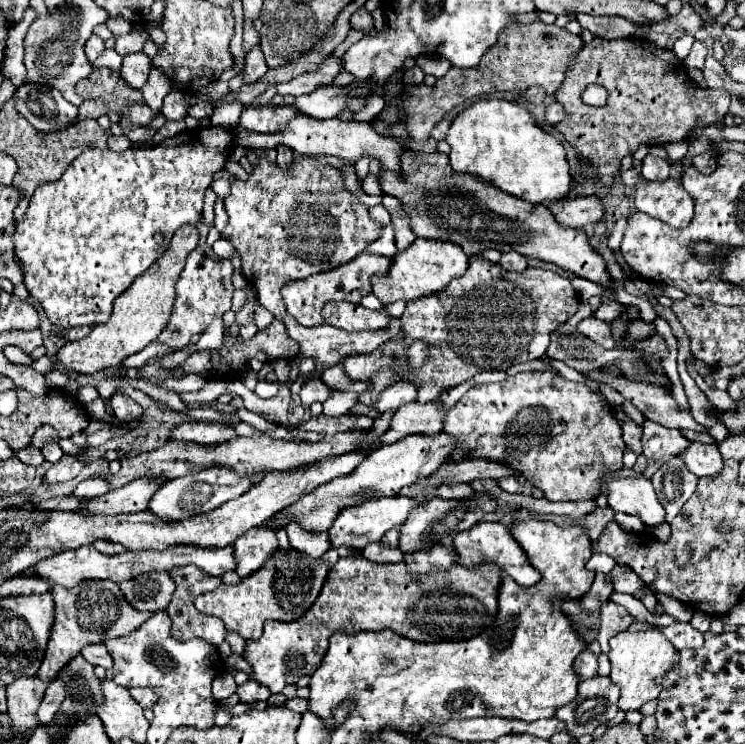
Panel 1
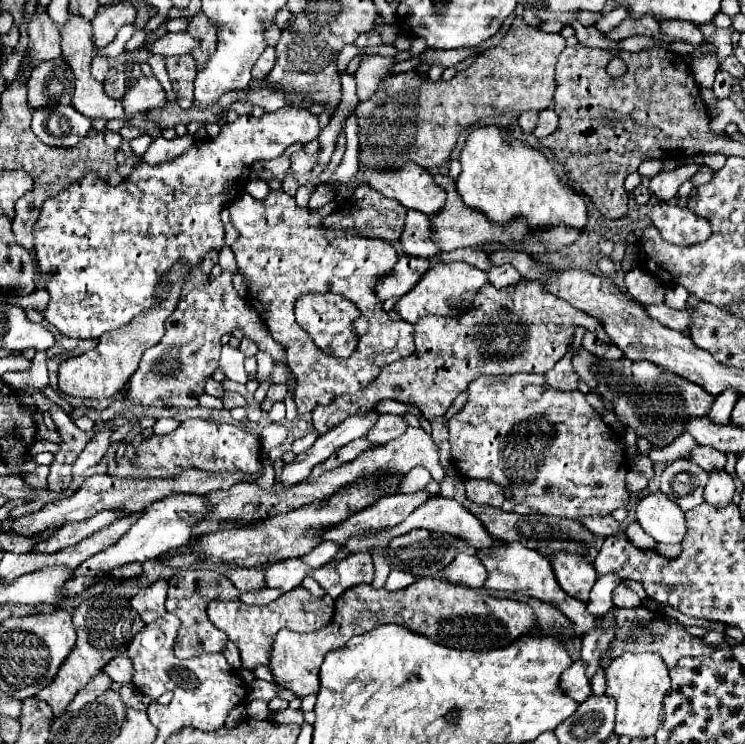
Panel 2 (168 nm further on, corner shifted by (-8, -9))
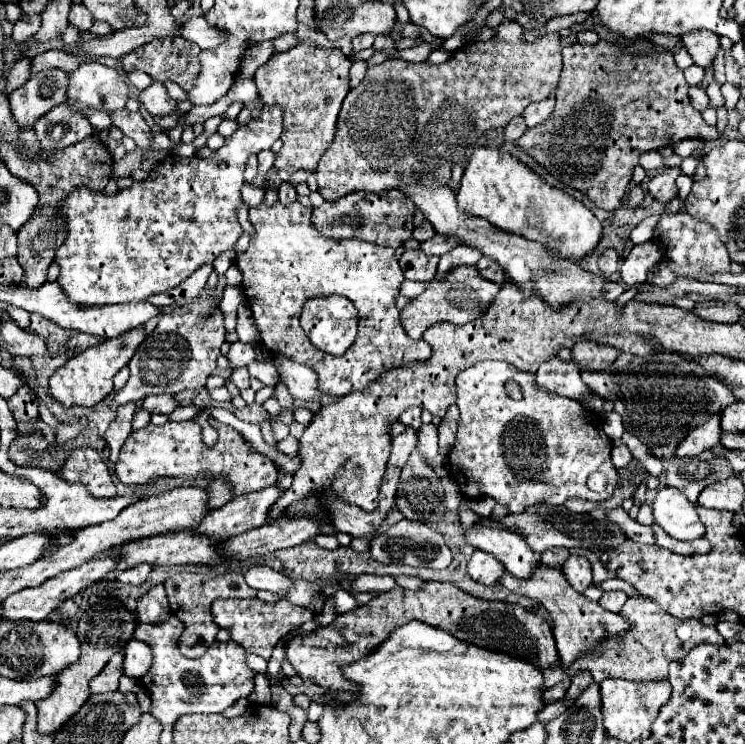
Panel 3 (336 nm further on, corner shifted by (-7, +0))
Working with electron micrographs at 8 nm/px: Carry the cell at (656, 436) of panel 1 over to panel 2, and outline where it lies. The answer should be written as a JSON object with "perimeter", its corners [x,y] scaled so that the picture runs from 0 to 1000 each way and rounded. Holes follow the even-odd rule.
{"perimeter":[[[934,599],[932,605],[926,605],[923,618],[937,621],[937,626],[942,626],[945,632],[969,632],[974,624],[974,610],[953,599]]]}

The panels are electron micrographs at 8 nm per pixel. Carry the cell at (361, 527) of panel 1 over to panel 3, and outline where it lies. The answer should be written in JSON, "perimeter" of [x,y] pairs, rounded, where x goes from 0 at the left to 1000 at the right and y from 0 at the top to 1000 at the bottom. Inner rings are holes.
{"perimeter":[[[635,706],[630,711],[621,711],[621,716],[638,738],[654,741],[667,749],[694,778],[710,778],[715,773],[715,765],[726,757],[726,746],[713,741],[707,727],[694,716],[662,711],[654,706]]]}

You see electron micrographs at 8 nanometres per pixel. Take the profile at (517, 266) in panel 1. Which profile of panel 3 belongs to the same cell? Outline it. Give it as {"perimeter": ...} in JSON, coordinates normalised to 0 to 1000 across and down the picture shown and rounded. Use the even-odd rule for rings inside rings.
{"perimeter":[[[646,345],[640,353],[638,353],[640,364],[646,367],[646,372],[651,372],[654,378],[662,378],[667,383],[678,380],[678,370],[672,367],[672,359],[662,351],[662,348],[654,348],[654,345]]]}

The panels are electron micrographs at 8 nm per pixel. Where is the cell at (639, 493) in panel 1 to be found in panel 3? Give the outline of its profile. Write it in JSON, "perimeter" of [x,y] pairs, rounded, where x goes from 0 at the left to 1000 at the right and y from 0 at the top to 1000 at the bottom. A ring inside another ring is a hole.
{"perimeter":[[[885,657],[877,673],[877,692],[879,703],[906,724],[930,727],[944,722],[944,706],[933,687],[933,676],[925,676],[925,671],[911,657]]]}

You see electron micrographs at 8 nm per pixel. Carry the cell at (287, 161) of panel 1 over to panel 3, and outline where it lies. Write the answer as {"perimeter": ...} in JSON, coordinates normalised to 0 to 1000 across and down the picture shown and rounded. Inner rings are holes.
{"perimeter":[[[377,246],[374,251],[374,273],[377,276],[388,276],[399,267],[399,259],[396,259],[396,251],[388,249],[388,246]]]}

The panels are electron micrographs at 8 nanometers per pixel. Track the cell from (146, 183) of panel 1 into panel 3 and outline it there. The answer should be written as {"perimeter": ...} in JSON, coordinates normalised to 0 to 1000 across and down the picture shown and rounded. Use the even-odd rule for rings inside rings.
{"perimeter":[[[353,144],[350,149],[350,157],[342,163],[337,160],[332,168],[321,168],[321,173],[305,184],[305,195],[297,198],[294,203],[286,206],[286,214],[267,214],[267,211],[238,211],[232,208],[230,216],[224,219],[213,219],[211,227],[205,227],[205,238],[200,238],[197,243],[181,243],[173,254],[165,254],[160,257],[157,262],[138,262],[138,259],[125,259],[119,257],[117,251],[106,251],[101,254],[98,259],[93,259],[93,265],[85,270],[82,281],[79,281],[79,289],[87,294],[90,300],[90,321],[87,327],[77,335],[77,345],[74,351],[79,353],[82,359],[82,370],[79,370],[79,380],[85,386],[85,391],[90,394],[90,399],[103,407],[103,410],[152,410],[152,407],[173,407],[173,405],[195,405],[200,397],[205,394],[221,394],[232,386],[238,386],[243,378],[248,378],[259,364],[264,364],[270,356],[278,356],[278,353],[286,353],[297,340],[307,337],[315,332],[318,321],[323,319],[323,302],[318,297],[318,278],[326,273],[323,267],[323,251],[329,246],[326,241],[326,230],[329,230],[329,219],[334,214],[334,208],[340,206],[348,206],[350,200],[361,200],[374,184],[377,184],[377,176],[380,176],[380,149],[374,144]]]}

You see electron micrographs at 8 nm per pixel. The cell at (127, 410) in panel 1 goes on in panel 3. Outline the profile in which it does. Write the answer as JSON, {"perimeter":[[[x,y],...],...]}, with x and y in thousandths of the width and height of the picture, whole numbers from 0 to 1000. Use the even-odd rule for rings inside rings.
{"perimeter":[[[200,531],[197,536],[192,536],[192,547],[200,555],[219,555],[227,558],[232,555],[232,550],[240,547],[240,539],[235,536],[235,531]]]}

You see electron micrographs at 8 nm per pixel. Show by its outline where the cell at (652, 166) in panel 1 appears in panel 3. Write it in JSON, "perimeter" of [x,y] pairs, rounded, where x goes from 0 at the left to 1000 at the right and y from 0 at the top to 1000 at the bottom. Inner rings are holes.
{"perimeter":[[[903,224],[890,227],[885,235],[879,235],[871,243],[871,254],[868,254],[871,262],[887,273],[898,273],[903,265],[909,265],[906,241],[911,233],[914,233],[914,227],[903,227]]]}

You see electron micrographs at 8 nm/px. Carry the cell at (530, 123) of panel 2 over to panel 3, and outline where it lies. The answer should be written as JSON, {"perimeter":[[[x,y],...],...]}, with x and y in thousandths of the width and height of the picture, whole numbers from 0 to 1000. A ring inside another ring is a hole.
{"perimeter":[[[691,157],[681,171],[678,171],[678,187],[681,190],[694,190],[702,179],[705,179],[707,168],[702,163],[702,157]]]}

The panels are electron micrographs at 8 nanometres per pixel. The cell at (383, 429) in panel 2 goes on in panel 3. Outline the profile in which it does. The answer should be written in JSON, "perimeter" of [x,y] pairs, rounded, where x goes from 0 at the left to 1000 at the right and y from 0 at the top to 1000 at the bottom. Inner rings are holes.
{"perimeter":[[[549,547],[541,558],[538,558],[538,563],[536,563],[538,569],[544,569],[546,574],[554,574],[554,577],[562,577],[565,574],[565,550],[560,550],[560,547]]]}

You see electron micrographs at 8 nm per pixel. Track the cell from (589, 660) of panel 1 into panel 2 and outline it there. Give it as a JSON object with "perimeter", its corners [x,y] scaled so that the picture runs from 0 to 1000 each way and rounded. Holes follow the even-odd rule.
{"perimeter":[[[781,887],[770,890],[754,906],[754,927],[762,930],[773,944],[784,944],[789,935],[795,935],[795,917],[787,909],[787,892]]]}

